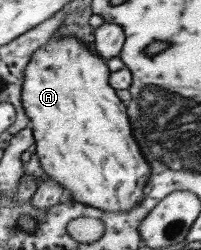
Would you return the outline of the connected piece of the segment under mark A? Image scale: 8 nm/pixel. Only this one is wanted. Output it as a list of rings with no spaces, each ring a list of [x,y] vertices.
[[[75,32],[61,39],[51,39],[31,54],[20,91],[21,106],[29,118],[34,137],[33,151],[43,171],[71,196],[71,199],[101,211],[122,212],[140,204],[144,196],[149,167],[143,161],[131,135],[126,107],[108,84],[106,62],[81,43]]]

